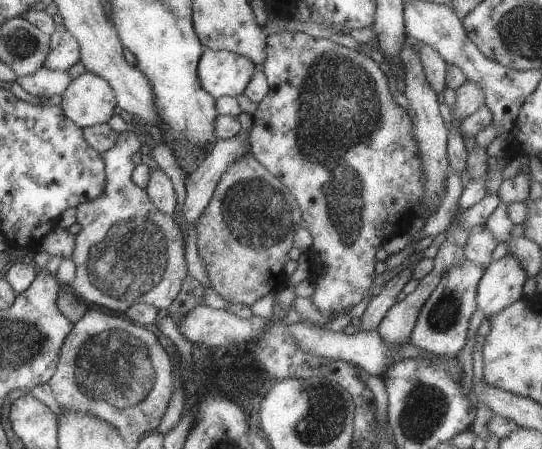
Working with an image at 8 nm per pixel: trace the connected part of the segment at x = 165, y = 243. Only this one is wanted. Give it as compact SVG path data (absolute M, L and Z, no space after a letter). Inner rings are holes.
M120 132L117 143L102 156L106 169L104 192L93 201L79 204L77 221L81 223L81 231L75 235L76 246L71 259L76 265L76 276L69 291L73 292L81 302L93 303L103 309L113 309L119 313L126 312L135 304L156 305L157 309L168 308L187 277L188 265L184 233L178 221L172 215L159 211L151 201L146 189L135 185L132 173L140 163L142 141L133 132Z

